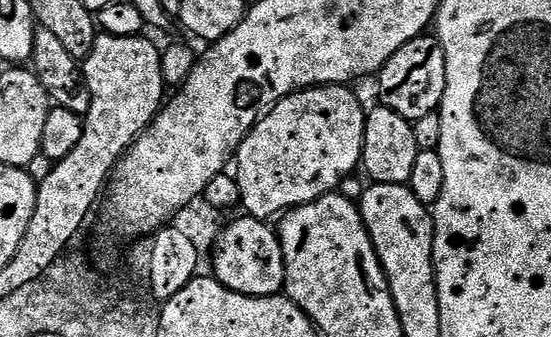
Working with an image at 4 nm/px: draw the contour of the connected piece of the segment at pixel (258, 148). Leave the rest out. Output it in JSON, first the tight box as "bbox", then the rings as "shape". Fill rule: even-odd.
{"bbox":[237,84,365,219],"shape":[[[320,84],[310,88],[296,90],[293,94],[288,94],[286,98],[280,98],[274,103],[275,106],[271,111],[264,113],[259,121],[255,123],[254,128],[244,136],[243,141],[239,143],[237,151],[237,162],[239,158],[239,170],[237,169],[237,177],[239,180],[239,197],[241,206],[250,217],[270,219],[271,214],[271,193],[279,190],[282,186],[287,186],[290,182],[311,182],[314,178],[319,178],[322,174],[347,174],[354,166],[358,167],[363,161],[363,128],[365,125],[365,109],[359,103],[357,95],[351,91],[352,87],[347,84]]]}

